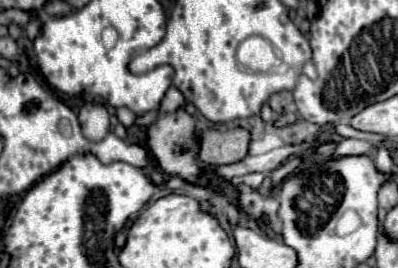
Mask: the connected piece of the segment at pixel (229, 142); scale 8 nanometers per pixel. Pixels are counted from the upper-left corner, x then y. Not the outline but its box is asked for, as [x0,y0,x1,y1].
[200,127,250,167]

